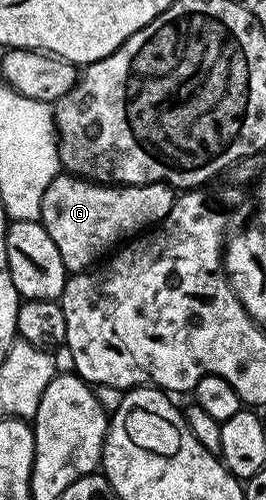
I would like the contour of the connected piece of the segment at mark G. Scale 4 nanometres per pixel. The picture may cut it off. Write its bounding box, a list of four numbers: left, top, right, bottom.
[39,175,176,274]

